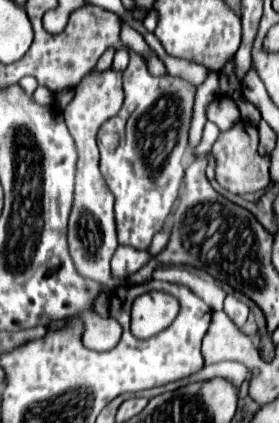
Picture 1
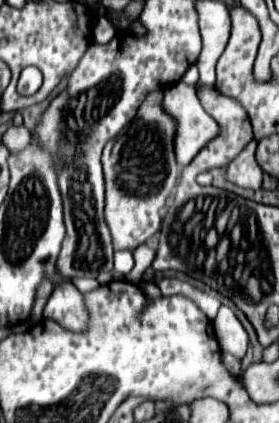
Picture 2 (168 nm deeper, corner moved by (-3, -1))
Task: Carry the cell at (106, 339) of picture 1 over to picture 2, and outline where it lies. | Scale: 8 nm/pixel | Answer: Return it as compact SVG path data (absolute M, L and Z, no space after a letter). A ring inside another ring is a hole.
M65 281L59 287L55 287L53 295L45 305L43 317L57 319L67 329L83 331L87 323L87 309L83 305L81 291L71 281Z

